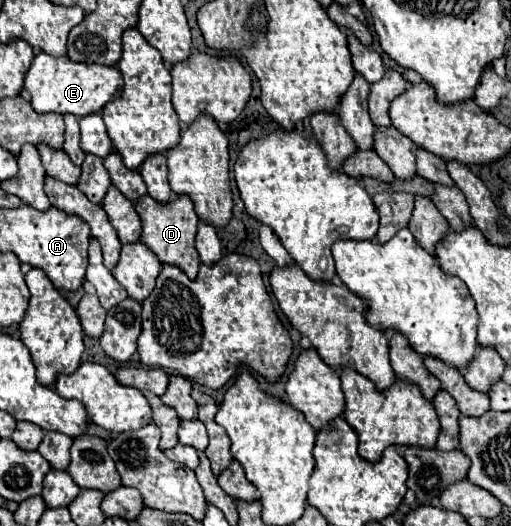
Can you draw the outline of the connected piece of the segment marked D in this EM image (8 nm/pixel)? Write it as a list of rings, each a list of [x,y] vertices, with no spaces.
[[[143,196],[135,202],[135,210],[143,224],[143,232],[141,232],[143,244],[151,248],[151,252],[161,260],[161,264],[177,266],[187,274],[187,278],[195,280],[199,264],[201,264],[197,248],[195,248],[195,232],[197,232],[199,218],[195,216],[191,200],[187,200],[187,196],[177,196],[175,200],[167,204],[155,204],[151,196]]]

